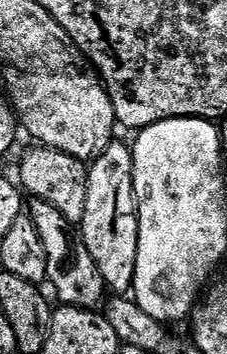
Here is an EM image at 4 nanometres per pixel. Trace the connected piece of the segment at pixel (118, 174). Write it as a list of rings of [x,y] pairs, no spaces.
[[[115,140],[102,154],[94,158],[88,167],[89,182],[87,184],[87,200],[83,203],[81,214],[80,241],[87,244],[87,252],[95,260],[99,272],[103,276],[106,287],[114,295],[125,296],[132,291],[135,276],[135,256],[139,244],[139,224],[137,223],[137,201],[133,195],[133,152],[121,140]]]

